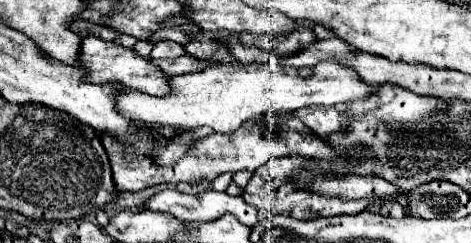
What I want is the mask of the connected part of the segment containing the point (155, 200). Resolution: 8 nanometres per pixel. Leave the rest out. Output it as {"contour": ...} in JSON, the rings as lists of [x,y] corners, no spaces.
{"contour":[[[163,189],[147,201],[147,209],[171,213],[183,221],[215,221],[225,213],[235,215],[243,225],[251,227],[259,221],[259,215],[253,213],[253,207],[243,201],[241,195],[231,197],[219,191],[205,191],[203,195],[187,195],[177,189]]]}

